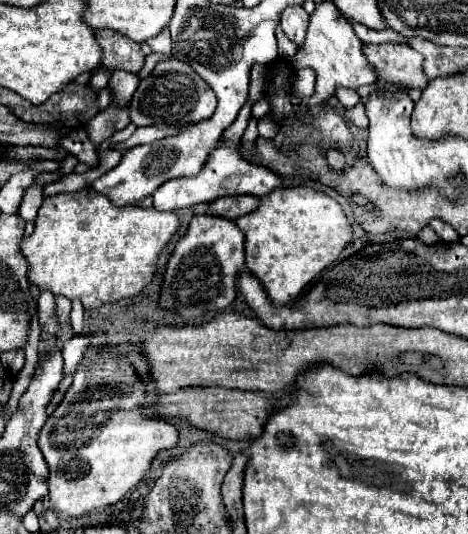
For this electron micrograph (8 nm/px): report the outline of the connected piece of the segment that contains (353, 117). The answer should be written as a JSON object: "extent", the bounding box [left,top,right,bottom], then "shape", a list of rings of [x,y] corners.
{"extent":[347,103,367,127],"shape":[[[357,103],[355,107],[347,109],[347,117],[353,125],[357,127],[367,127],[367,115],[365,115],[365,105],[363,103]]]}

